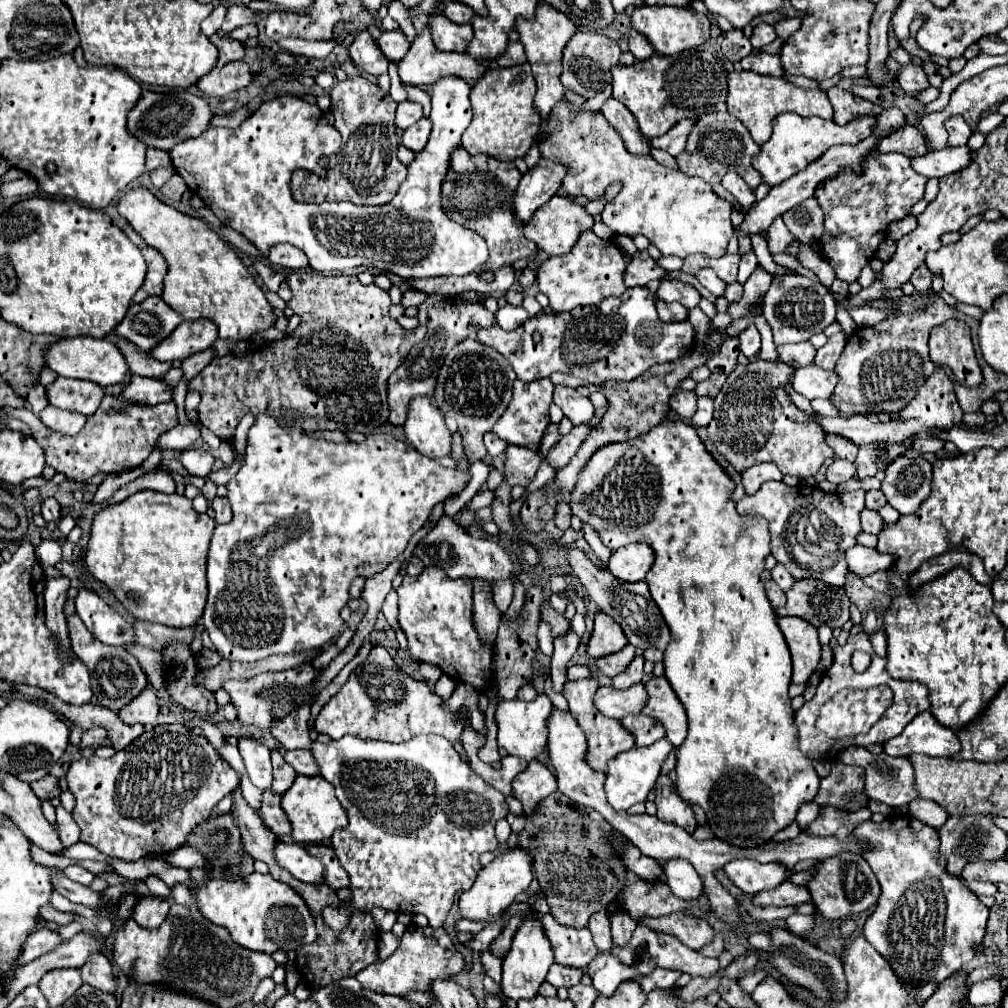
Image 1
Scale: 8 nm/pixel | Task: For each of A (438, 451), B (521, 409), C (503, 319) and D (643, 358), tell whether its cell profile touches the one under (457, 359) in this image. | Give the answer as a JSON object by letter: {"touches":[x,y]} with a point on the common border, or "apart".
{"A":{"touches":[437,408]},"B":{"touches":[506,406]},"C":"apart","D":{"touches":[498,353]}}

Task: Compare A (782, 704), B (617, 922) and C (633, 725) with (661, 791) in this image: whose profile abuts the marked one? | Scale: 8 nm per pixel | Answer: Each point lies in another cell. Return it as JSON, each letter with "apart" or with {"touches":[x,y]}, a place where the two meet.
{"A":{"touches":[680,796]},"B":"apart","C":"apart"}

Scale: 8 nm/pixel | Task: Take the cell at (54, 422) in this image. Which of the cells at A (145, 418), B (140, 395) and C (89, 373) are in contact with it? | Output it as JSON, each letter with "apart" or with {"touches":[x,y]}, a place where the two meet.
{"A":{"touches":[60,432]},"B":"apart","C":"apart"}

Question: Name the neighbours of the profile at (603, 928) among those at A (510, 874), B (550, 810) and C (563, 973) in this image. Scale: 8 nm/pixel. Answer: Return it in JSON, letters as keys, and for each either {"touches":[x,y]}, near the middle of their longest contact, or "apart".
{"A":"apart","B":{"touches":[592,914]},"C":"apart"}

